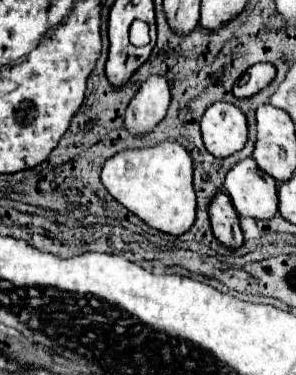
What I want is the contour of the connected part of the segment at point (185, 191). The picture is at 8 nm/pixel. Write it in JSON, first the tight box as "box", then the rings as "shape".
{"box":[101,140,195,236],"shape":[[[165,140],[153,148],[125,150],[109,158],[103,166],[101,180],[109,194],[129,212],[141,218],[149,228],[181,236],[195,222],[195,192],[191,156],[177,142]]]}

